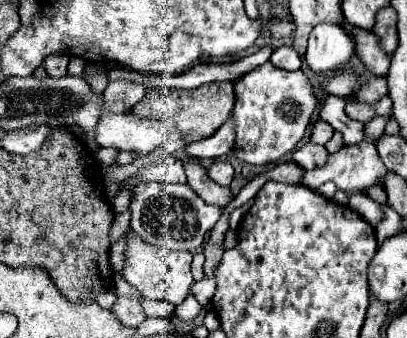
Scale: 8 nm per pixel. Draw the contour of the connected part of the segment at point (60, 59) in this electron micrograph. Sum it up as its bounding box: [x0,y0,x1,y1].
[43,54,69,78]

